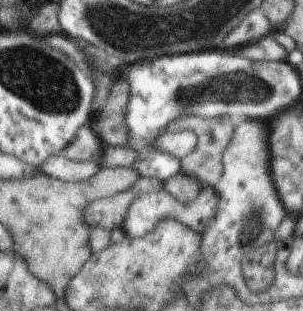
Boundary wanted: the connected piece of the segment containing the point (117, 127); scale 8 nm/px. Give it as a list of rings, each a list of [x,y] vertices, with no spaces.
[[[122,78],[122,81],[114,87],[114,93],[110,95],[109,106],[106,107],[106,111],[100,115],[98,121],[92,121],[92,127],[96,135],[99,135],[107,145],[126,146],[130,143],[130,129],[128,129],[128,123],[126,123],[128,103],[130,103],[128,99],[130,97],[132,97],[132,85],[130,85],[128,79],[124,80]]]

